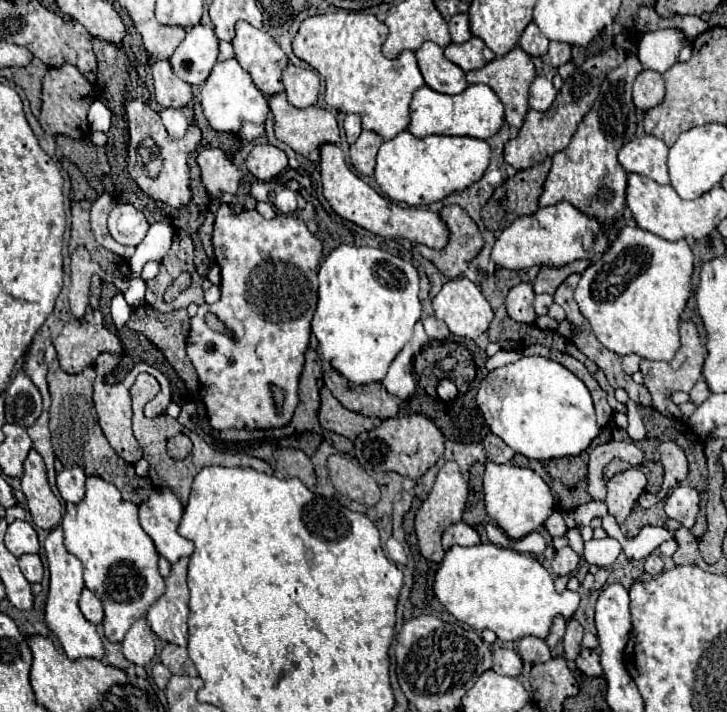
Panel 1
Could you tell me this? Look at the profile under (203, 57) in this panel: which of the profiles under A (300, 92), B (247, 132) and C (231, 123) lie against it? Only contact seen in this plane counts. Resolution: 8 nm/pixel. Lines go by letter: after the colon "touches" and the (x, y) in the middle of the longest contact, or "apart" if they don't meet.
A: apart
B: apart
C: touches (208, 75)

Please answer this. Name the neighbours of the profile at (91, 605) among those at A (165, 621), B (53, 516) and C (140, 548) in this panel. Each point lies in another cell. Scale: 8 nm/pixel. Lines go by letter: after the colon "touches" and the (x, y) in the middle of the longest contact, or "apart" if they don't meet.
A: apart
B: apart
C: touches (99, 599)

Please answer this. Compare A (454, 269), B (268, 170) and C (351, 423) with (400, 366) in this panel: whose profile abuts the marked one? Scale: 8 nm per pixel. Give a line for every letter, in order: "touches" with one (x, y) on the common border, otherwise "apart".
A: apart
B: apart
C: apart

